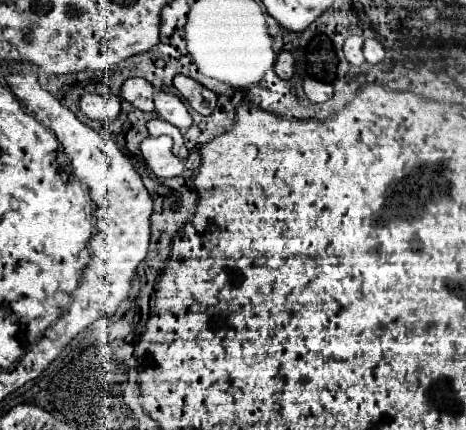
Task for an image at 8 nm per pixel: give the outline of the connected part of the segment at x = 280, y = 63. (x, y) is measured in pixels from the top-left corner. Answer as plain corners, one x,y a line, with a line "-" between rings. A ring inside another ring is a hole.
279,52
273,70
275,70
275,74
277,74
279,78
291,80
291,76
293,76
293,64
295,64
295,58
293,58
291,52

